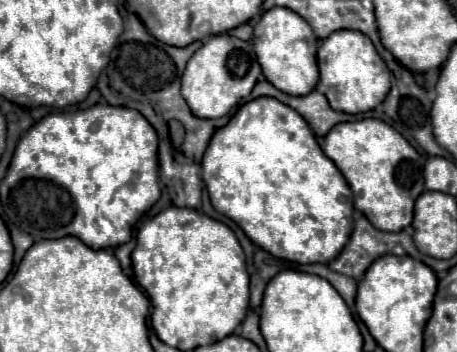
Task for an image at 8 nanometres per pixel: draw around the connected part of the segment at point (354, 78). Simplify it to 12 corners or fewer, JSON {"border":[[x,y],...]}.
{"border":[[363,33],[318,47],[316,89],[335,111],[375,109],[391,71]]}

